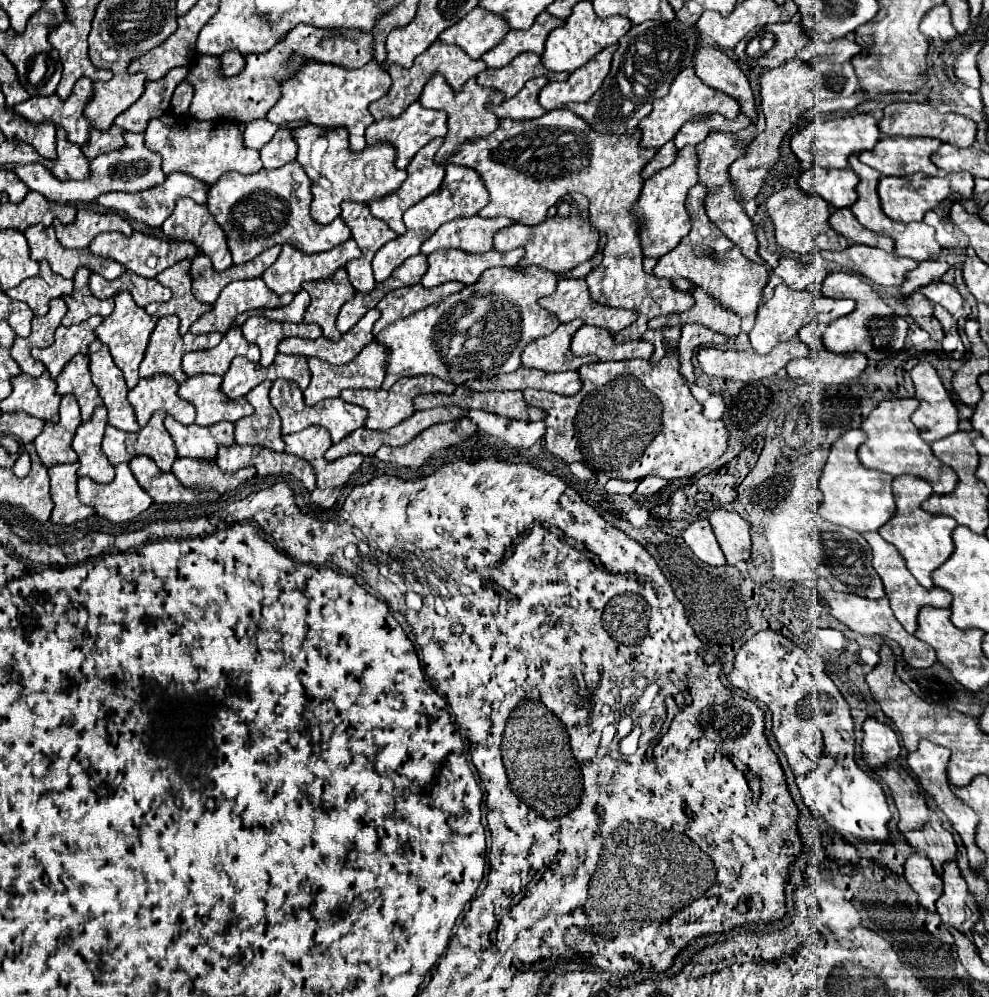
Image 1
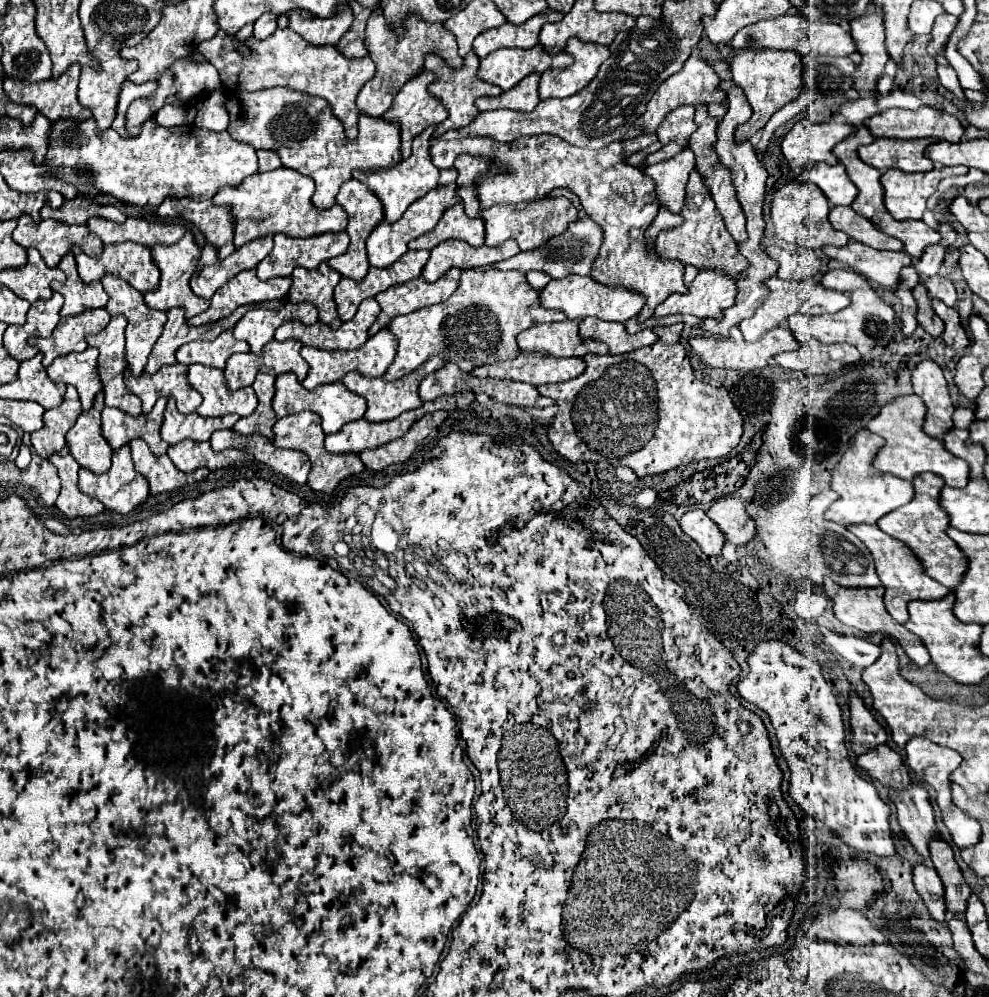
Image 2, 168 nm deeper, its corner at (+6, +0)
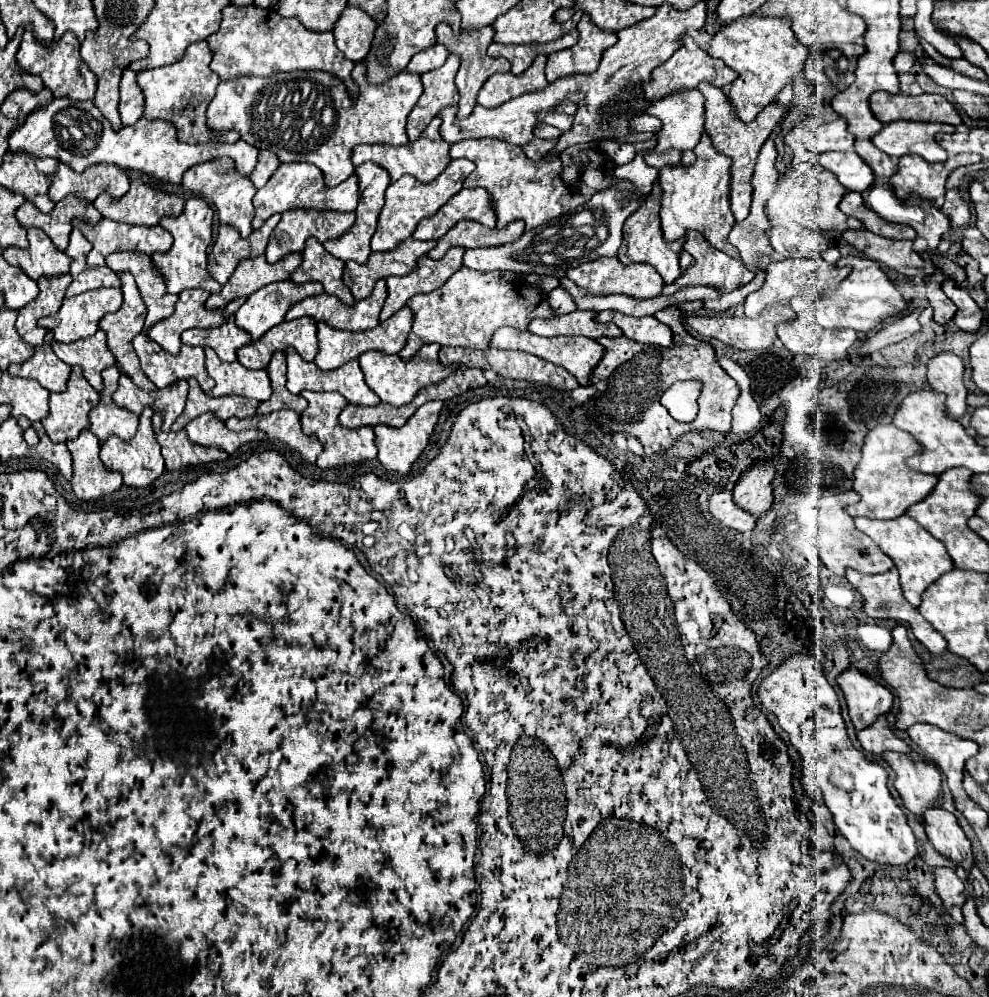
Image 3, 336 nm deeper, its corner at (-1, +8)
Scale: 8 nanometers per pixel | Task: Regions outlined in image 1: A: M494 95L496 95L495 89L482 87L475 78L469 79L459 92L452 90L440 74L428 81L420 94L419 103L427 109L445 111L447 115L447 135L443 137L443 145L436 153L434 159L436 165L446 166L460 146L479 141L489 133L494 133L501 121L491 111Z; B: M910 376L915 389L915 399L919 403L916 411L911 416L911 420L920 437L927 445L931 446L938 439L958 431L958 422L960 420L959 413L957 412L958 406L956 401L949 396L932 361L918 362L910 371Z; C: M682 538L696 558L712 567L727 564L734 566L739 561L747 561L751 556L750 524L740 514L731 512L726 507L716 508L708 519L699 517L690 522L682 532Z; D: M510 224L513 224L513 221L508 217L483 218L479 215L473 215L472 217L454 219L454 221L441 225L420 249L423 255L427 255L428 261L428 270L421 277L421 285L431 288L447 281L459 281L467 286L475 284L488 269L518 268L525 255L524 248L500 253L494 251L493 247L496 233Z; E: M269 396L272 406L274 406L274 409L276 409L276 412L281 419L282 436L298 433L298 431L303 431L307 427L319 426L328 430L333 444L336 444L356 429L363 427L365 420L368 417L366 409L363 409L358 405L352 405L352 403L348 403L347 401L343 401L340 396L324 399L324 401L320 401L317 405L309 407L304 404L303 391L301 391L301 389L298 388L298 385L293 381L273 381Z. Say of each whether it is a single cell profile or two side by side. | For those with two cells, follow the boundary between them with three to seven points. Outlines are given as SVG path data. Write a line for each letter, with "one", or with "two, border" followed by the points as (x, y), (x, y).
A: one
B: one
C: two, border (707, 519), (724, 555), (726, 564)
D: two, border (493, 249), (483, 253), (470, 253), (458, 248), (440, 248), (427, 256)
E: one

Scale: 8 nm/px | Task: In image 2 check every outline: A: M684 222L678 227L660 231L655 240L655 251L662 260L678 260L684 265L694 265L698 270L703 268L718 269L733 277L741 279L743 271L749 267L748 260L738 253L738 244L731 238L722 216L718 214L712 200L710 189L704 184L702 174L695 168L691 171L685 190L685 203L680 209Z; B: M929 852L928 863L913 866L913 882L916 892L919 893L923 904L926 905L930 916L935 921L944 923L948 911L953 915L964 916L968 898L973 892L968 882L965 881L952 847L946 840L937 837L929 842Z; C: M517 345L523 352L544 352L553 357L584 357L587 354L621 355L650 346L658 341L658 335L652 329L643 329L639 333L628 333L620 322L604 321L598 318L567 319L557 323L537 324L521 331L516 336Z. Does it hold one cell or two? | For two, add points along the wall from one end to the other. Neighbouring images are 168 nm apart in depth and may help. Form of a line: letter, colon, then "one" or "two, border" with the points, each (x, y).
A: one
B: two, border (928, 863), (942, 881), (947, 911)
C: two, border (581, 320), (578, 323), (578, 333), (584, 338), (602, 340), (609, 347), (609, 353)

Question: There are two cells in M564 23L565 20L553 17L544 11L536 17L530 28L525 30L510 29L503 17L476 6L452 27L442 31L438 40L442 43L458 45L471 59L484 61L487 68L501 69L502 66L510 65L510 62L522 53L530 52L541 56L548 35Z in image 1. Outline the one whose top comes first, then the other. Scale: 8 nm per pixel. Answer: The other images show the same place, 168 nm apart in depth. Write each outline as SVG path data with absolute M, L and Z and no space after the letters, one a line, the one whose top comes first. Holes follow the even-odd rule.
M476 6L452 27L442 31L438 40L458 45L471 59L481 60L484 53L496 47L508 31L510 27L503 17Z
M544 11L536 17L530 28L510 29L496 47L490 49L488 53L484 53L481 60L484 61L487 68L501 69L502 66L510 65L510 62L522 53L530 52L541 56L548 35L564 23L565 20L553 17Z

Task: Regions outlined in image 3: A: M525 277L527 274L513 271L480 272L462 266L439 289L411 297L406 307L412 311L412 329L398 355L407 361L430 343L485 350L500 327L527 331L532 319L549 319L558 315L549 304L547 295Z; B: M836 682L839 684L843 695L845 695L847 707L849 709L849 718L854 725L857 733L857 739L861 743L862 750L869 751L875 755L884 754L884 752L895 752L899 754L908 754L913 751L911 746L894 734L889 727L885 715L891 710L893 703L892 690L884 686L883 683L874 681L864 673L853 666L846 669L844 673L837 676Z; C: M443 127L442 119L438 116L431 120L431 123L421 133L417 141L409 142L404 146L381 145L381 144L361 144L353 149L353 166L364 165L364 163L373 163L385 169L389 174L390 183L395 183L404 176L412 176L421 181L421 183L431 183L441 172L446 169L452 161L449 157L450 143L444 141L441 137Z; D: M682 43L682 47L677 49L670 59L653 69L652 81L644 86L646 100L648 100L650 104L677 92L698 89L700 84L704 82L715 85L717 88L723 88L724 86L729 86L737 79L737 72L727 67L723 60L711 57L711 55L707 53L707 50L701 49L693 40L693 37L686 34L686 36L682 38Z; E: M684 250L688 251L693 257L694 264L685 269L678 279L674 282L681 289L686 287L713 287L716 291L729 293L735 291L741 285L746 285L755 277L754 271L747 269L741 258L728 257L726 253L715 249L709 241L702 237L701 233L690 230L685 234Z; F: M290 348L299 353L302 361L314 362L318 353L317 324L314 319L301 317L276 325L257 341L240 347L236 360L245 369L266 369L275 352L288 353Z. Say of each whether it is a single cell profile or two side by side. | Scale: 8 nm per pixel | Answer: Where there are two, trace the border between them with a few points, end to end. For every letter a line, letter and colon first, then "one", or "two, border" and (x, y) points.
A: one
B: two, border (884, 716), (882, 715), (867, 728), (856, 732)
C: one
D: one
E: one
F: one

